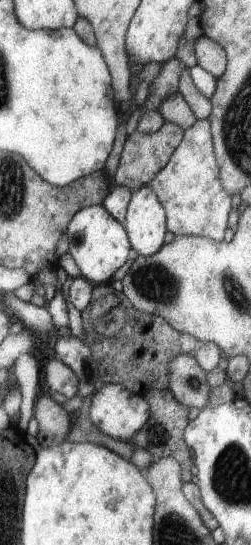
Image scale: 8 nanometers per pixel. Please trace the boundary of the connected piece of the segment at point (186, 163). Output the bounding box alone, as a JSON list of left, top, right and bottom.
[144,119,232,242]

